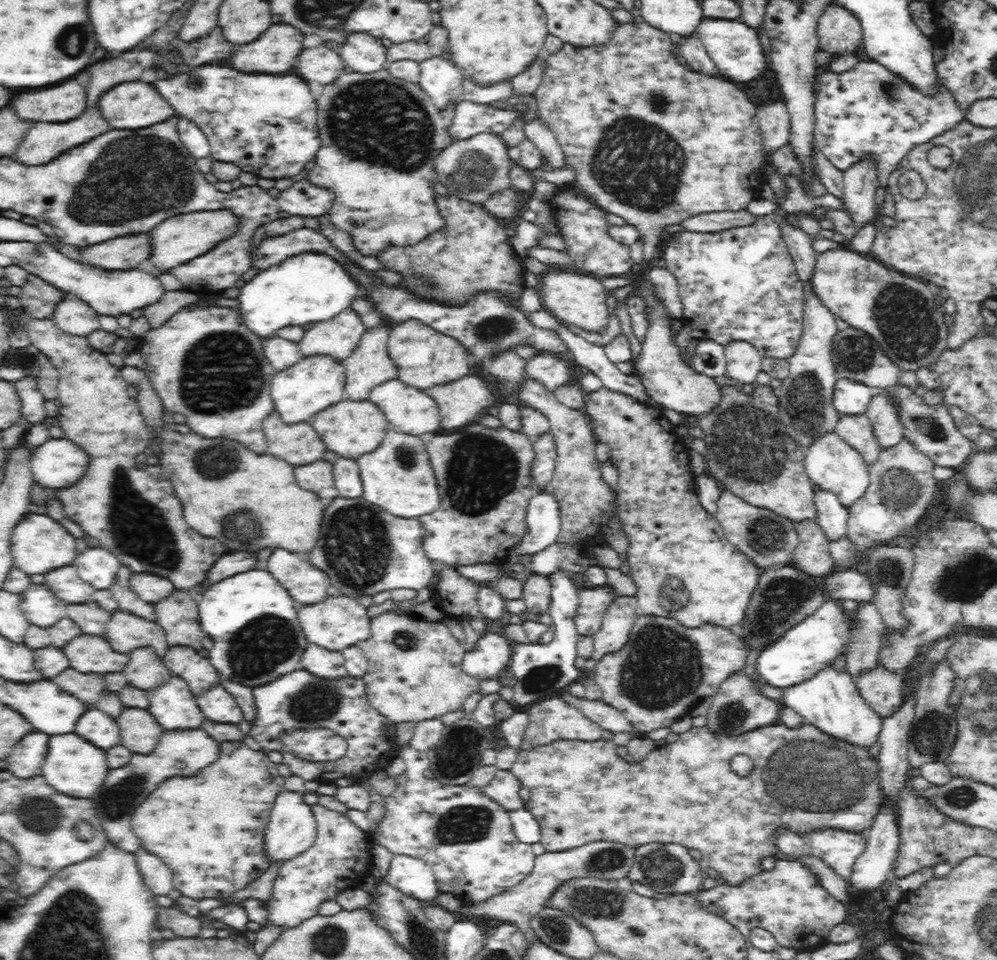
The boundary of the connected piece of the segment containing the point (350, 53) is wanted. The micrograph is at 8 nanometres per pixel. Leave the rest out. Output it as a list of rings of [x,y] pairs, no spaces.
[[[350,32],[336,48],[345,66],[356,72],[374,72],[385,67],[386,47],[379,37],[368,33]]]

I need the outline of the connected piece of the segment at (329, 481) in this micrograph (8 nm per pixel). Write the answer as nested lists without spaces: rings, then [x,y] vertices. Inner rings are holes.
[[[318,461],[305,467],[296,467],[295,476],[300,486],[310,492],[316,492],[320,498],[336,498],[339,492],[333,479],[331,464]]]

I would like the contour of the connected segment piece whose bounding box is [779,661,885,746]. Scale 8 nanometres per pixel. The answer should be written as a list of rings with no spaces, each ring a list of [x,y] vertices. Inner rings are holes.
[[[834,661],[830,662],[828,666],[819,669],[814,678],[783,689],[779,703],[802,716],[804,722],[831,736],[862,746],[871,746],[879,738],[885,720],[862,698],[855,684],[856,676],[848,672],[847,668],[837,670]]]

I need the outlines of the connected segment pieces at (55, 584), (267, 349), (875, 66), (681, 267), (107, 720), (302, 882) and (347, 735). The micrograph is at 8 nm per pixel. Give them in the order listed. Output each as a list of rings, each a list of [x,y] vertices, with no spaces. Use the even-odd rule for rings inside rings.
[[[62,566],[58,570],[50,570],[46,574],[46,586],[64,602],[84,604],[92,600],[94,588],[78,578],[74,566]]]
[[[278,336],[264,339],[263,351],[266,360],[278,373],[298,364],[304,359],[298,343]]]
[[[864,59],[846,72],[821,69],[816,76],[815,93],[812,106],[815,144],[843,172],[856,164],[872,165],[879,187],[884,188],[892,172],[898,170],[914,147],[932,142],[965,120],[965,109],[938,79],[930,92],[922,92],[915,84],[874,60]]]
[[[777,214],[754,216],[754,223],[746,226],[738,226],[732,229],[723,229],[719,232],[681,232],[676,238],[666,244],[662,252],[666,268],[669,268],[675,275],[679,284],[680,295],[682,296],[683,316],[682,320],[693,328],[693,335],[698,339],[712,339],[720,344],[726,344],[728,340],[745,340],[756,345],[763,357],[789,359],[794,356],[800,344],[804,327],[803,316],[806,310],[806,283],[798,274],[793,256],[790,254],[788,243],[784,238],[784,225],[780,222]]]
[[[86,710],[78,718],[74,734],[82,736],[84,740],[88,740],[90,744],[98,748],[110,748],[110,746],[120,744],[116,722],[100,710]]]
[[[318,804],[310,805],[316,822],[316,836],[310,848],[292,860],[286,861],[279,869],[274,880],[272,898],[266,902],[268,922],[278,927],[296,927],[304,920],[318,915],[318,908],[326,900],[334,900],[342,890],[360,887],[365,876],[373,874],[374,848],[371,833],[362,831],[347,815],[327,809]]]
[[[299,669],[280,676],[278,680],[254,687],[255,720],[249,733],[259,742],[265,753],[281,753],[282,762],[288,764],[292,775],[304,781],[319,784],[334,782],[339,778],[366,778],[381,770],[395,758],[392,726],[387,719],[371,708],[366,701],[365,683],[358,678],[344,678],[340,682],[323,682],[316,676]],[[290,728],[327,728],[337,732],[347,742],[346,754],[332,762],[306,762],[280,749],[278,736]]]

